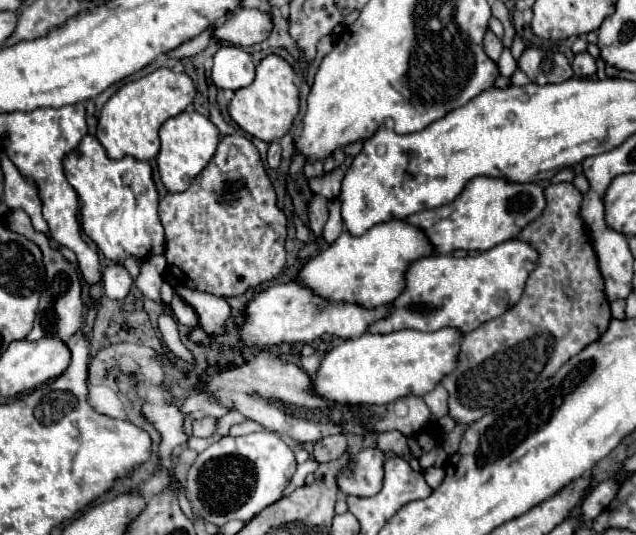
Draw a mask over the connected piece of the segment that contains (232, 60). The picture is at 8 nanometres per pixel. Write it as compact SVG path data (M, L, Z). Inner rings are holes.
M221 45L215 53L211 79L219 89L231 91L251 85L255 79L255 65L251 55L237 45Z

